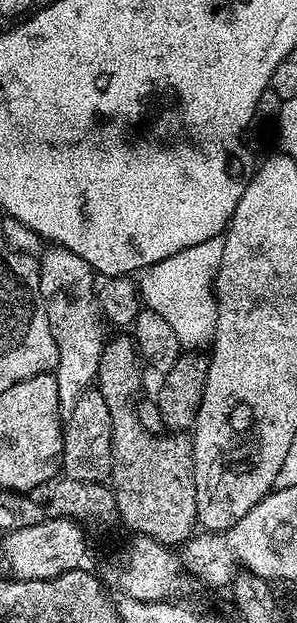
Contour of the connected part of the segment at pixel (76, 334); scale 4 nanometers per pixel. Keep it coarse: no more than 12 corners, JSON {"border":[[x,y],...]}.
{"border":[[62,246],[39,257],[62,419],[96,383],[95,271]]}

